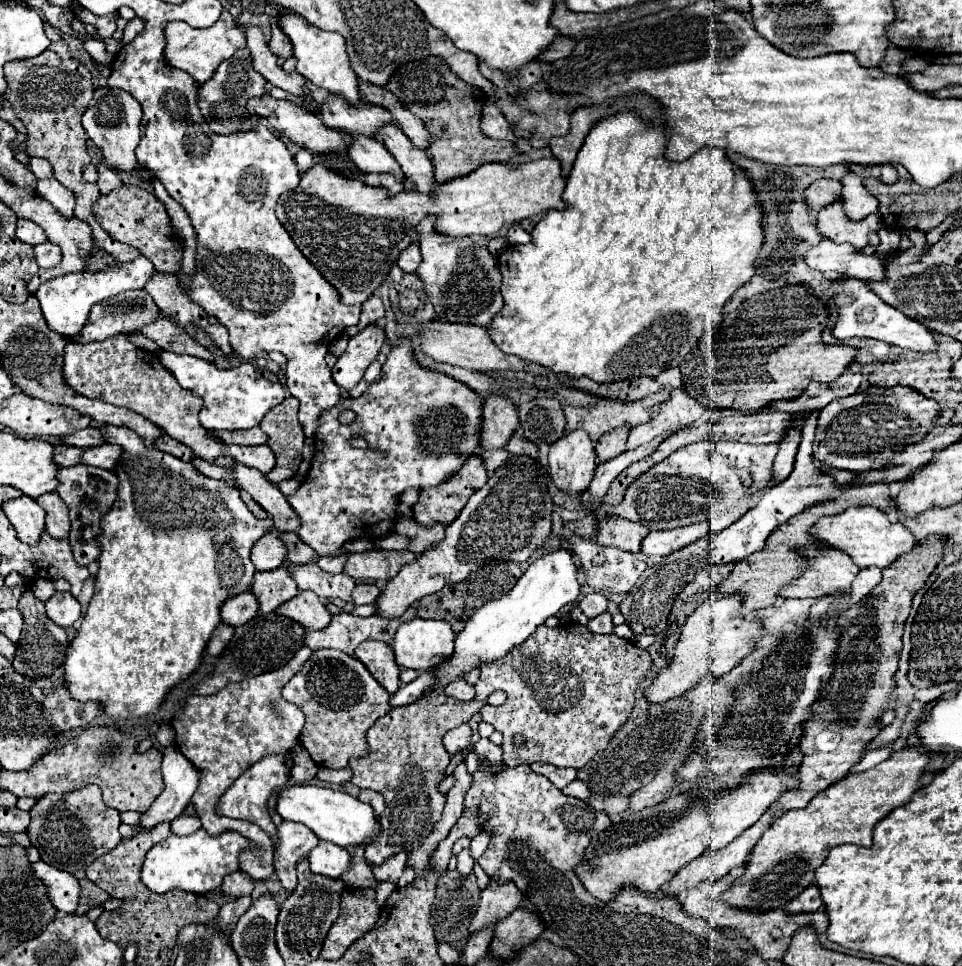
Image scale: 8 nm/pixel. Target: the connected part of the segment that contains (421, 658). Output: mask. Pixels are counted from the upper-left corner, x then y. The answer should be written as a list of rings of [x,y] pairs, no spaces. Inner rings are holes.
[[[414,618],[398,628],[394,642],[392,642],[392,650],[396,654],[398,666],[412,668],[418,672],[430,672],[430,668],[434,670],[436,666],[440,666],[442,662],[446,662],[454,654],[454,638],[456,638],[456,634],[452,632],[448,622]]]

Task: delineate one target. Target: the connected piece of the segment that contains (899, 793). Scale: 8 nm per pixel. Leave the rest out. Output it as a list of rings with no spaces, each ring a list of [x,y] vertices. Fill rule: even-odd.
[[[904,746],[874,768],[860,774],[848,774],[834,782],[816,794],[806,808],[784,812],[752,848],[746,874],[724,892],[724,900],[738,908],[778,908],[814,882],[816,868],[826,860],[834,846],[872,846],[876,822],[910,802],[912,794],[920,788],[922,770],[928,762],[928,752],[920,752],[916,746]]]

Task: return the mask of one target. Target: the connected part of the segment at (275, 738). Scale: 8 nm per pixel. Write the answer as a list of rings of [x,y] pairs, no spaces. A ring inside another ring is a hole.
[[[302,646],[296,656],[274,670],[256,676],[254,680],[242,680],[236,684],[228,684],[220,694],[208,696],[190,696],[185,702],[184,710],[178,711],[173,719],[172,726],[176,730],[176,744],[180,752],[202,770],[202,780],[192,796],[192,802],[198,808],[198,816],[202,826],[210,834],[220,834],[224,830],[236,830],[252,842],[258,844],[260,852],[248,852],[240,864],[244,864],[244,872],[250,874],[254,880],[266,880],[274,874],[274,854],[268,834],[246,820],[234,820],[218,814],[216,806],[222,794],[232,786],[232,782],[246,772],[254,762],[258,762],[266,754],[276,754],[284,750],[292,750],[300,730],[304,728],[304,714],[290,702],[280,696],[282,686],[288,682],[302,664],[312,656],[308,646]]]

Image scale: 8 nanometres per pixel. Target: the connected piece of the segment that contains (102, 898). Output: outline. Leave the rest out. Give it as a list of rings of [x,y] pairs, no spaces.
[[[88,784],[66,794],[46,794],[32,808],[28,836],[38,848],[42,860],[52,864],[54,868],[70,872],[80,882],[80,908],[76,910],[76,914],[86,914],[90,908],[100,906],[102,902],[108,902],[112,898],[86,878],[84,868],[102,854],[108,854],[122,840],[118,830],[120,824],[120,812],[108,808],[102,802],[102,790],[96,784]]]

